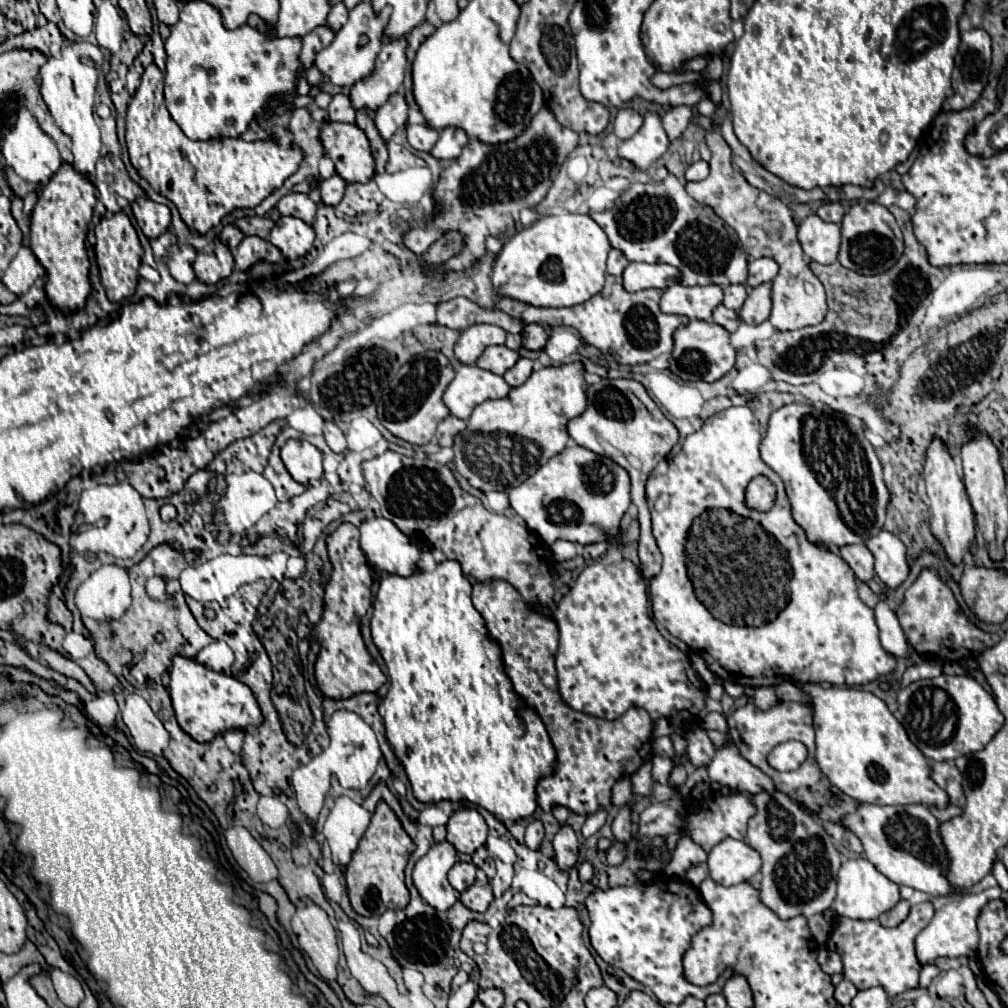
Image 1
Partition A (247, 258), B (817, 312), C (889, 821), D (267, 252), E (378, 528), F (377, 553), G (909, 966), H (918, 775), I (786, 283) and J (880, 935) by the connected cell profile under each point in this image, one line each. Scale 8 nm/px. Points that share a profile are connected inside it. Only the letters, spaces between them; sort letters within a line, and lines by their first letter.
A D
B I
C
E F
G J
H

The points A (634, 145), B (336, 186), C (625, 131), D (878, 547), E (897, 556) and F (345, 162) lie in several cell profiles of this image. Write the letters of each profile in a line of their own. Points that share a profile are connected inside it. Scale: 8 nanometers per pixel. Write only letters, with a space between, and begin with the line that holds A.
A
B
C
D E
F

